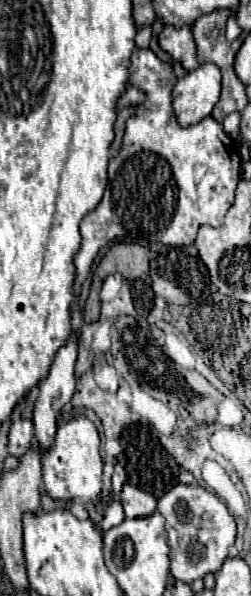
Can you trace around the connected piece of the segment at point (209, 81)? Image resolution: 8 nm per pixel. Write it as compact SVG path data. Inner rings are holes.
M213 64L199 66L173 86L173 110L179 126L189 128L211 114L221 94L221 72Z

